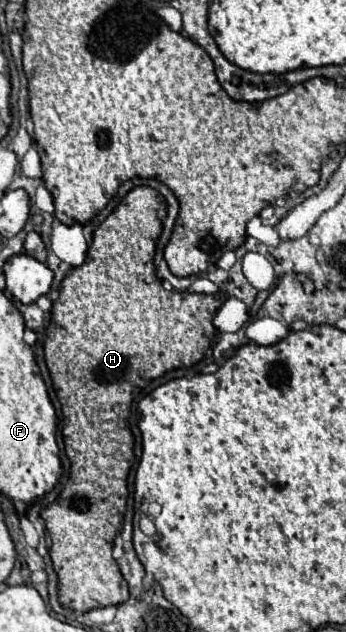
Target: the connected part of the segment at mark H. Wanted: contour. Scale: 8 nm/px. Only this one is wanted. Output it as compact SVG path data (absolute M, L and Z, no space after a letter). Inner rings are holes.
M134 187L126 197L124 203L120 203L108 217L104 223L100 223L94 229L94 237L90 243L90 249L86 253L86 261L80 267L74 267L70 275L64 277L62 287L60 287L60 295L58 299L52 303L52 311L50 311L50 323L46 327L46 341L44 341L44 357L46 357L46 365L52 377L52 385L56 389L56 397L62 405L62 415L64 415L64 427L62 427L62 435L64 435L64 449L66 455L70 459L70 475L68 481L60 493L60 499L56 499L52 505L48 505L42 511L42 519L46 521L46 531L52 539L50 545L50 559L52 559L52 567L58 575L58 601L64 609L76 611L76 613L86 613L90 609L96 607L106 607L106 605L118 605L124 599L128 599L128 585L124 581L124 577L120 575L118 563L112 557L112 541L108 537L116 537L116 533L122 527L122 515L126 509L126 497L128 497L128 489L126 489L126 477L130 471L130 457L134 457L132 449L134 449L134 439L132 433L128 429L128 415L130 415L130 405L132 405L132 397L138 389L142 389L142 385L148 385L152 379L158 379L160 375L164 375L166 371L178 369L178 367L190 367L198 361L202 361L204 351L208 349L208 345L214 341L216 337L216 327L212 325L212 315L214 311L220 307L222 297L220 295L206 295L206 307L204 307L204 295L202 293L190 293L190 291L180 291L180 293L172 293L166 291L160 283L160 279L154 273L154 243L162 231L162 219L166 217L166 201L164 197L154 191L152 187Z

